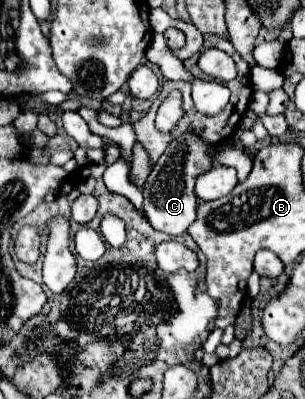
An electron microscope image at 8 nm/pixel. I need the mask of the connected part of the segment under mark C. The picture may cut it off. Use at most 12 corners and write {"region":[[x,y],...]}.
{"region":[[184,134],[142,186],[146,218],[180,236],[196,220],[196,176],[222,146]]}

